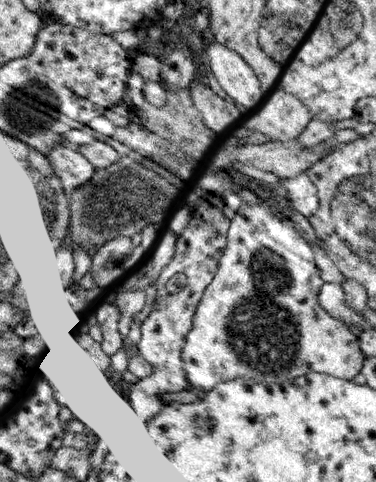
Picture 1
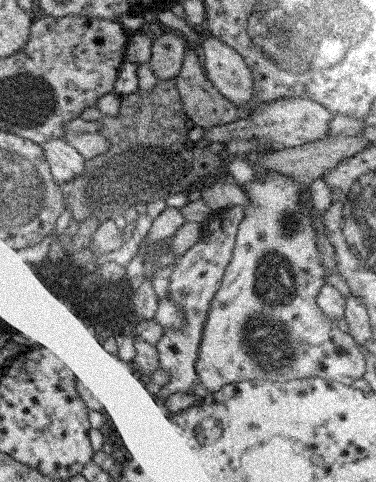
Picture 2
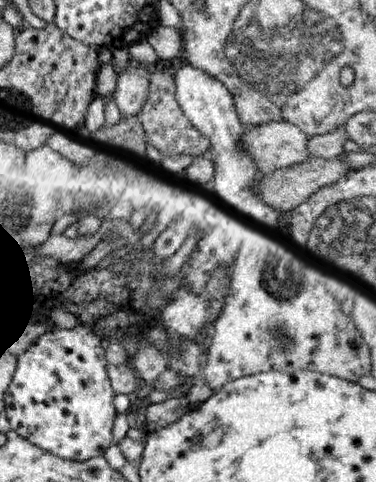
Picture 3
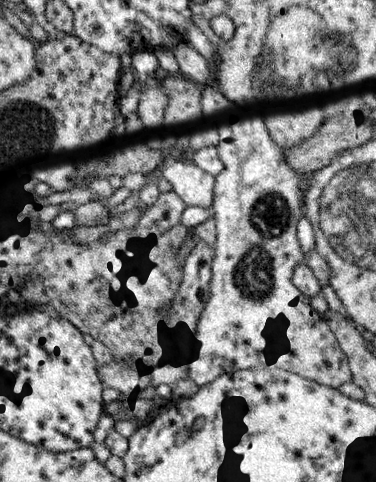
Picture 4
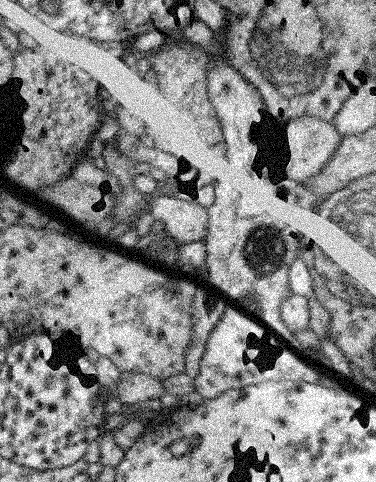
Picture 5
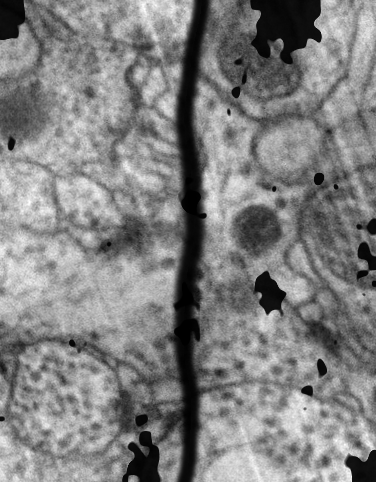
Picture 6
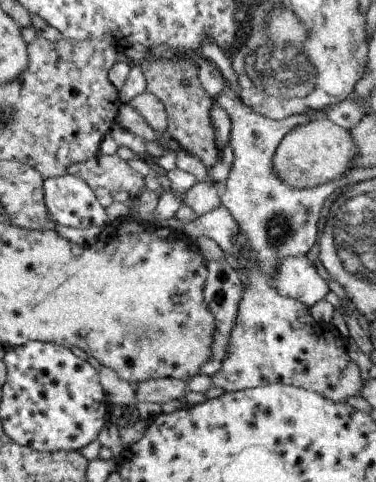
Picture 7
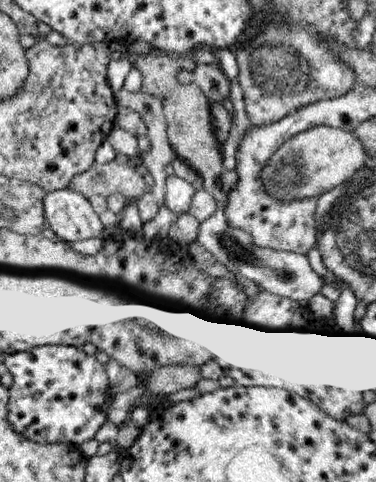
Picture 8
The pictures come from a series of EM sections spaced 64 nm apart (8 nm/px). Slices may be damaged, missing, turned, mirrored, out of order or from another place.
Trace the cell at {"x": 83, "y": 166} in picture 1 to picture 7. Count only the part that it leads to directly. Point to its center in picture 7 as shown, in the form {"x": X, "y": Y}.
{"x": 70, "y": 202}

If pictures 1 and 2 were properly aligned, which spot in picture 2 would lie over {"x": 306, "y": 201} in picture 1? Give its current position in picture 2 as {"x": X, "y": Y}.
{"x": 321, "y": 203}

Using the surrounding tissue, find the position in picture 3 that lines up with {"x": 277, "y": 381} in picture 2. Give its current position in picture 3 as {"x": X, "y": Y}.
{"x": 283, "y": 378}

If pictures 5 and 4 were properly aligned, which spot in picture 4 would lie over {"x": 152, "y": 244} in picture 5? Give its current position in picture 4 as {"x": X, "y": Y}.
{"x": 160, "y": 202}

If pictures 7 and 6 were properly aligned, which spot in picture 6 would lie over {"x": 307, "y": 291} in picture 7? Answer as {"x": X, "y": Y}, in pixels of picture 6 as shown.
{"x": 293, "y": 290}

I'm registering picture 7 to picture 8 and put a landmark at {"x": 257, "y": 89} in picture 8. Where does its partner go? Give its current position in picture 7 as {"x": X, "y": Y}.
{"x": 258, "y": 91}

